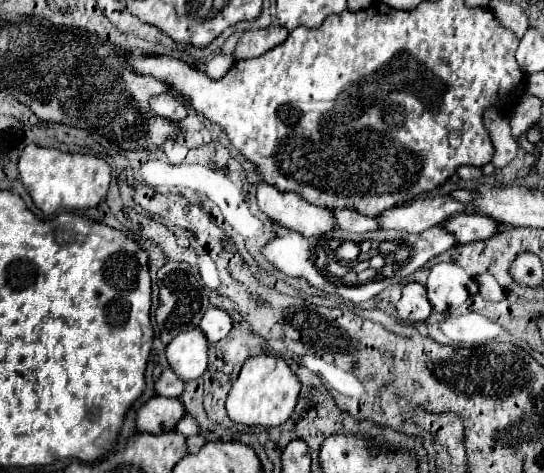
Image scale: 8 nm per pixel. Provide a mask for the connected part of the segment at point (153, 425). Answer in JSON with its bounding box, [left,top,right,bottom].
[136,397,186,433]

